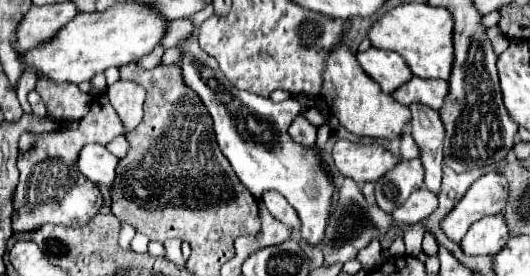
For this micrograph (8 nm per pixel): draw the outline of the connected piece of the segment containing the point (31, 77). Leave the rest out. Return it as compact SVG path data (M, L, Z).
M27 69L18 81L18 87L16 89L17 98L21 104L24 113L32 113L32 109L28 102L28 93L35 89L37 82L37 74L34 69Z

